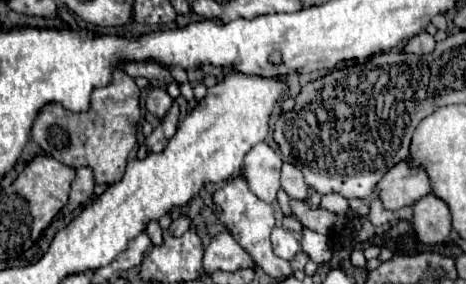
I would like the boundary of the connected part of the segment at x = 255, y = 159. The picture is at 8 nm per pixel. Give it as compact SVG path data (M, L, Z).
M267 143L255 145L243 159L243 177L249 183L249 189L263 201L273 203L279 191L279 171L281 155L271 149Z

